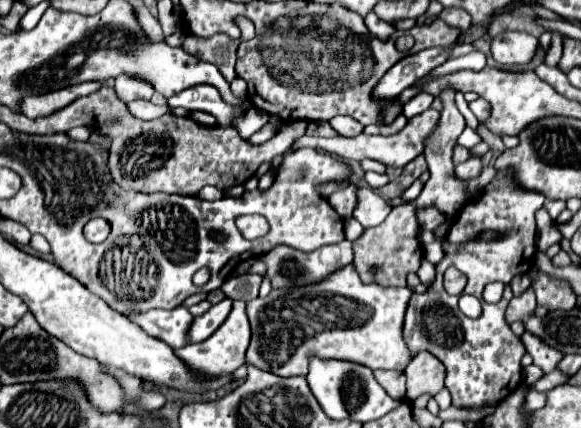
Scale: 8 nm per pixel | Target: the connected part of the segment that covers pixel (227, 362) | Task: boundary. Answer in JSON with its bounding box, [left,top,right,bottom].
[174,300,250,380]

